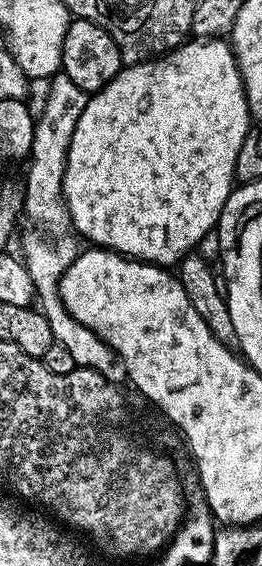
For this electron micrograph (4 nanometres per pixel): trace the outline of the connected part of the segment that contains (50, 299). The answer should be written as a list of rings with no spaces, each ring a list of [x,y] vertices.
[[[65,74],[55,75],[49,84],[46,105],[43,106],[42,113],[38,112],[36,116],[35,136],[28,157],[30,169],[26,172],[26,180],[24,179],[25,219],[30,219],[34,224],[42,224],[42,232],[30,232],[23,238],[21,255],[34,283],[37,303],[48,318],[48,326],[52,326],[57,344],[64,346],[72,354],[77,367],[96,370],[96,374],[104,374],[108,382],[122,386],[127,383],[128,377],[120,357],[114,353],[110,344],[105,344],[95,332],[88,330],[88,326],[76,322],[76,318],[68,314],[58,293],[63,274],[68,266],[72,266],[80,251],[80,240],[72,231],[70,211],[66,209],[66,199],[62,197],[62,183],[70,139],[76,130],[76,122],[80,122],[80,114],[84,114],[88,93],[80,90],[80,86],[76,86],[76,82],[72,82],[72,78]]]

